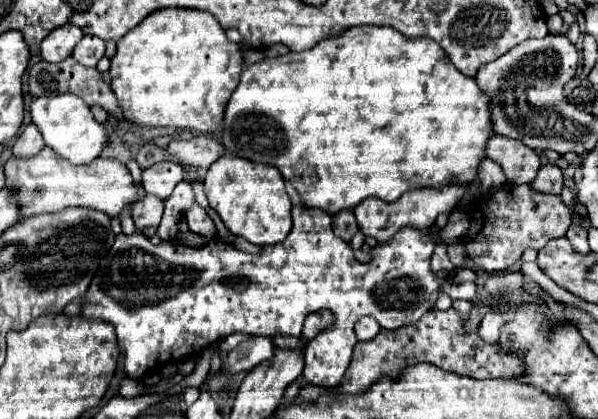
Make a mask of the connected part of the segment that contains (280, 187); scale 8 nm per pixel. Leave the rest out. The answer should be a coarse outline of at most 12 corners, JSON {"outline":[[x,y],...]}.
{"outline":[[238,155],[204,193],[232,235],[264,247],[290,233],[280,171]]}

